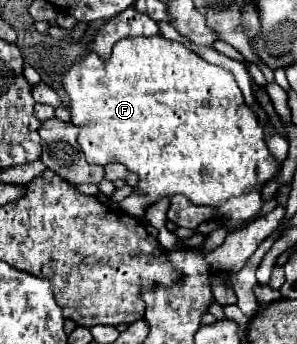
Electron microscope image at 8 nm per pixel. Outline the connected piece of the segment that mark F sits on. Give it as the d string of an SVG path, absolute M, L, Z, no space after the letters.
M137 36L137 38L123 38L117 42L117 46L113 46L113 54L109 60L99 60L97 54L85 54L83 60L75 62L67 72L65 72L65 78L63 78L63 86L65 86L65 92L69 94L71 98L71 122L75 126L81 128L79 132L79 146L85 154L85 158L89 160L89 164L109 164L109 162L119 162L123 166L127 166L129 172L135 172L139 176L139 182L137 186L133 188L129 200L125 198L119 208L137 218L137 220L143 220L145 216L145 210L155 204L157 200L165 198L165 196L175 196L175 194L183 194L185 198L189 198L193 204L197 206L211 206L215 210L215 216L221 220L223 226L231 228L231 230L239 230L239 228L245 228L249 222L255 220L255 216L259 216L261 212L261 204L263 204L263 198L261 198L261 190L263 186L273 180L281 168L281 164L275 160L275 156L269 152L267 144L265 144L265 138L263 138L263 128L259 126L257 122L257 116L253 114L253 110L245 104L243 100L243 94L235 82L235 76L221 68L221 66L215 66L215 64L209 64L205 62L201 56L197 56L195 52L187 50L183 44L179 42L173 42L173 40L167 40L163 36Z

